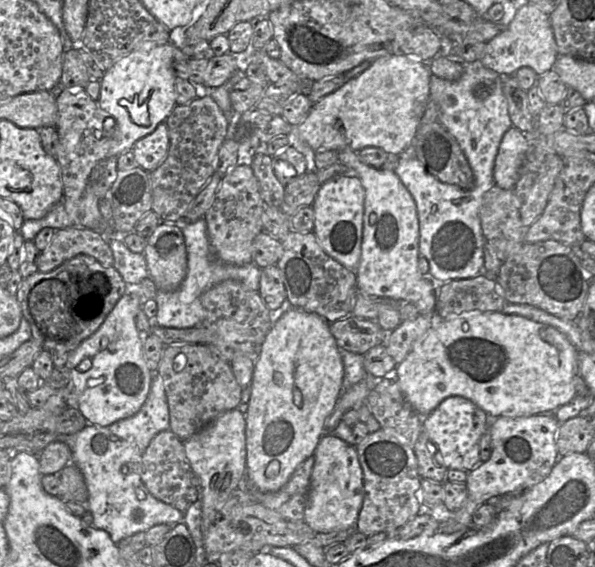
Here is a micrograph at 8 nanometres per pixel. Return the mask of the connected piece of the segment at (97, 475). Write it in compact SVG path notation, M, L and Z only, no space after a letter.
M153 372L147 399L135 415L116 421L109 426L88 423L75 434L52 435L52 438L47 440L47 445L52 442L63 442L69 447L71 462L81 470L88 488L89 497L85 505L86 511L91 512L93 516L92 526L106 531L115 544L138 532L146 532L155 525L175 525L182 522L184 518L184 513L177 510L172 504L155 498L147 490L140 477L141 460L146 448L159 432L168 429L170 429L169 407L163 380L158 372Z

